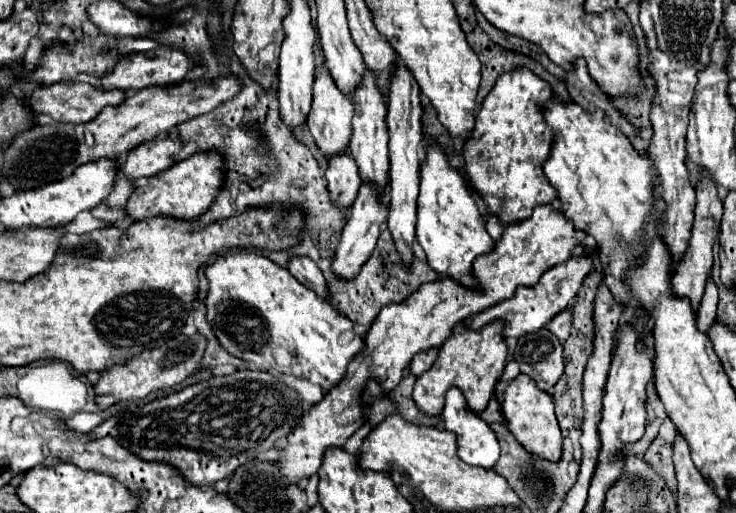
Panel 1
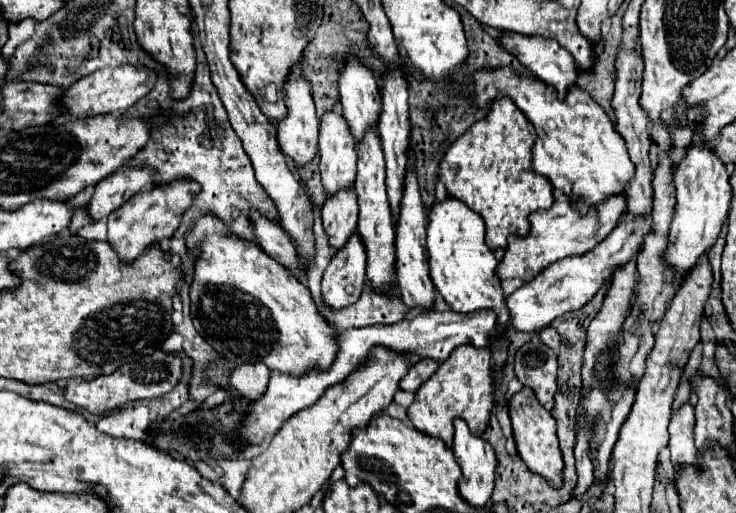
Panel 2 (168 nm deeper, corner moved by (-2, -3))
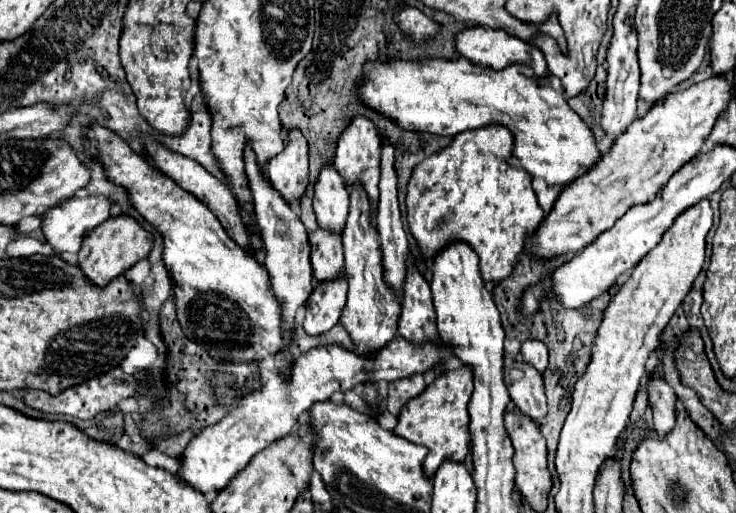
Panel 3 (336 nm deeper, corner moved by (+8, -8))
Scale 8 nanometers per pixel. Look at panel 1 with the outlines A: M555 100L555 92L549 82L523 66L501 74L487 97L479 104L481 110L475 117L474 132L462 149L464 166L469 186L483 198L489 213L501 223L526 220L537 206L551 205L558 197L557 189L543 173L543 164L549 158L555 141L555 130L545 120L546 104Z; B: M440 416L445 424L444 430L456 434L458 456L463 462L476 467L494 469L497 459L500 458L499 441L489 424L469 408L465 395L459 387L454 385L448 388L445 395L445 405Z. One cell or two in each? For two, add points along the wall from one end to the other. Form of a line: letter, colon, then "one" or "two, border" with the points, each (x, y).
A: one
B: one

